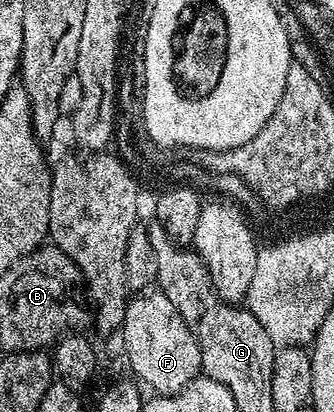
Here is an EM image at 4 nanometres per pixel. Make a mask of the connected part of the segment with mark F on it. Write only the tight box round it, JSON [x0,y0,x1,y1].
[120,292,202,395]

